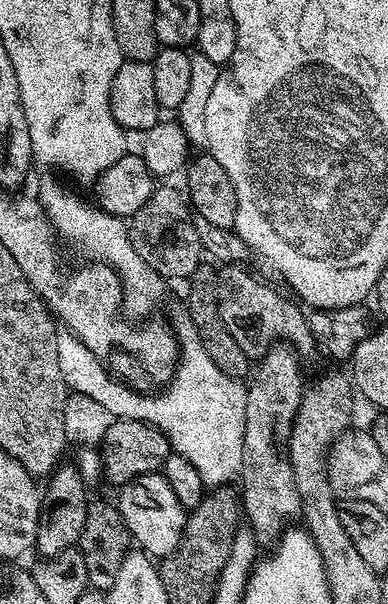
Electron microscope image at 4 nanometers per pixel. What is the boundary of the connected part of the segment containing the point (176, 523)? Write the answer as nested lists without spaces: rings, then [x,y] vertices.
[[[164,473],[144,474],[124,483],[115,499],[117,511],[129,529],[129,537],[140,549],[150,556],[170,554],[185,533],[187,511],[175,500],[175,492],[171,492],[171,484],[167,484]]]

